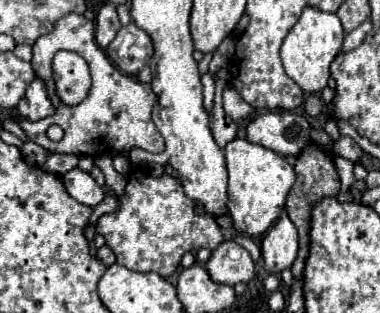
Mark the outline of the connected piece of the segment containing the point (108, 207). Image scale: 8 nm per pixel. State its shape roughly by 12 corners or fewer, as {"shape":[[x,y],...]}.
{"shape":[[107,193],[93,208],[88,224],[96,224],[99,217],[118,209],[118,198]]}

